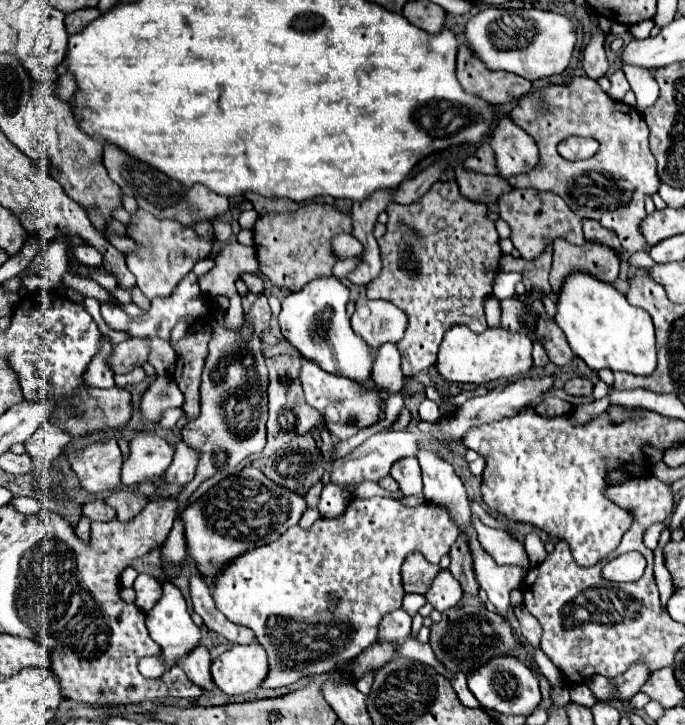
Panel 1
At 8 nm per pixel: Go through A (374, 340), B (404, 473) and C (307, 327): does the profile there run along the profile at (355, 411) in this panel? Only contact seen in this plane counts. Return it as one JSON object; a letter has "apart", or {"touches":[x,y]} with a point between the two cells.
{"A":"apart","B":"apart","C":{"touches":[339,375]}}

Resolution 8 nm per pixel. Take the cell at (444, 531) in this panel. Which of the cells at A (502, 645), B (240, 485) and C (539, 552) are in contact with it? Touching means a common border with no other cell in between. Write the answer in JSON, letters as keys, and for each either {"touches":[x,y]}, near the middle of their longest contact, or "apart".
{"A":{"touches":[453,543]},"B":{"touches":[251,549]},"C":"apart"}

